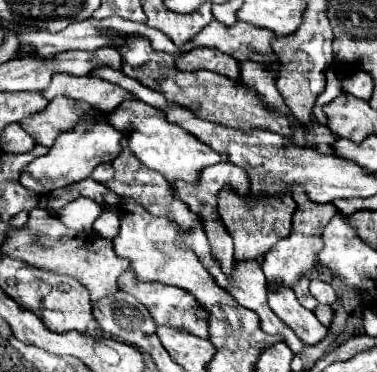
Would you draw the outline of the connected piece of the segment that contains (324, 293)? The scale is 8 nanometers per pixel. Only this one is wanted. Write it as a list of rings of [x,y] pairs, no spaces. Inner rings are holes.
[[[312,279],[310,281],[310,293],[314,295],[314,299],[322,305],[332,305],[338,297],[336,297],[336,291],[332,289],[332,285],[324,283],[324,281],[318,281],[318,279]]]

